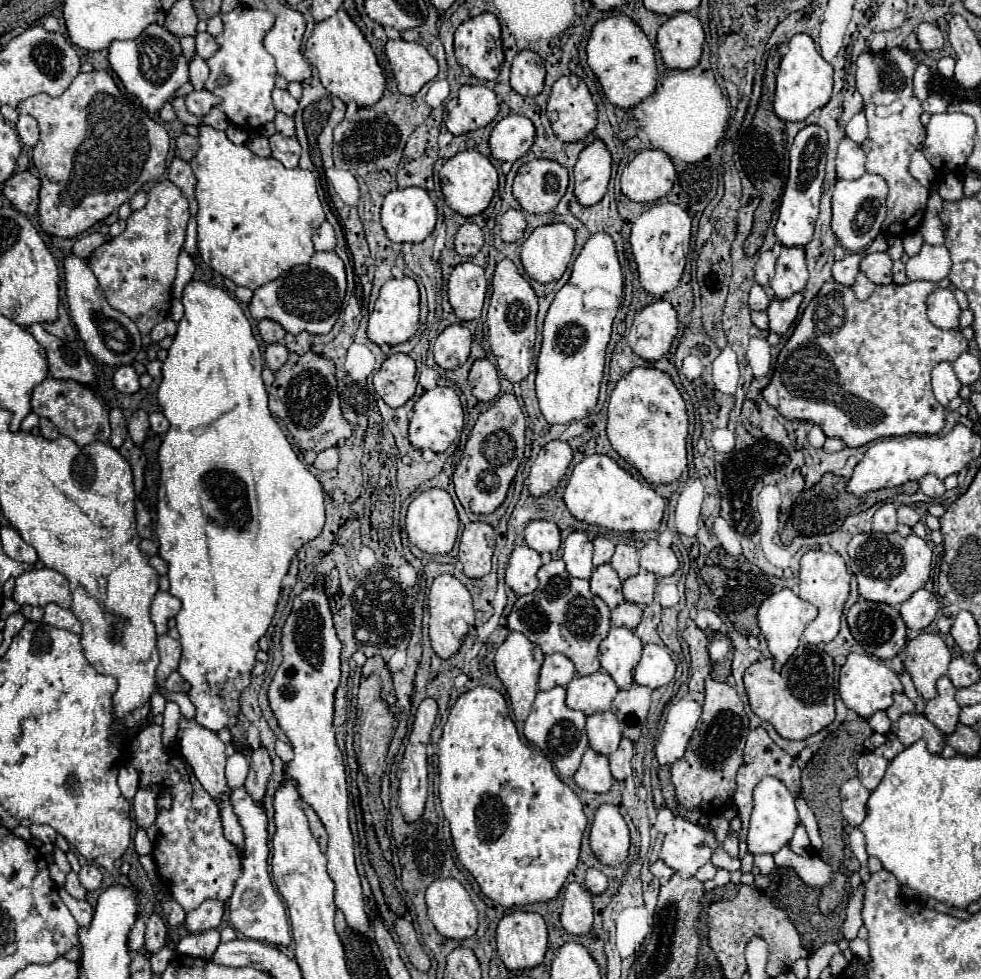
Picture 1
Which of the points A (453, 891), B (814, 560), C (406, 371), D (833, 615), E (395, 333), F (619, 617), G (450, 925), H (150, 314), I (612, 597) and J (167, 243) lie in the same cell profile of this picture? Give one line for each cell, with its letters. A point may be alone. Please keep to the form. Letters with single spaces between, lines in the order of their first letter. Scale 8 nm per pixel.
A G
B D
C
E
F
H J
I

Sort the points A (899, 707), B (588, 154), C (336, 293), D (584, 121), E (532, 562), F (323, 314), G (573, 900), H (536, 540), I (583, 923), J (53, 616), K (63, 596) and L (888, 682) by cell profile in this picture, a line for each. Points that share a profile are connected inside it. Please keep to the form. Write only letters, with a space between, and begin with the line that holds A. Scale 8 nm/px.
A
B
C F
D
E
G I
H
J
K
L

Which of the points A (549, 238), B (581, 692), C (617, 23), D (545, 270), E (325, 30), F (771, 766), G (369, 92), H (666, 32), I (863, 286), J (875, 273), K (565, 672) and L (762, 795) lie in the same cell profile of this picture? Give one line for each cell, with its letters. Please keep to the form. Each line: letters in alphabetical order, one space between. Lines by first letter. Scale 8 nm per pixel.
A D
B
C
E G
F
H
I
J
K
L

